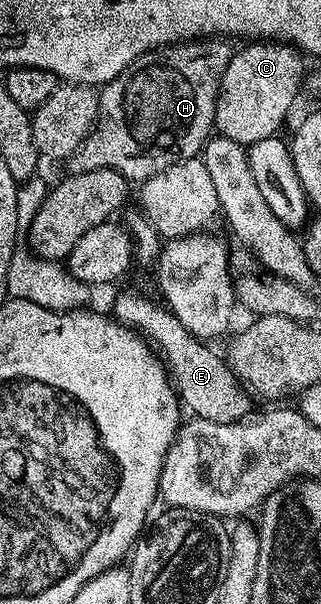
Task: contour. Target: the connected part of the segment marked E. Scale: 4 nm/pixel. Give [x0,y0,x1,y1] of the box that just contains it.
[112,292,251,423]

